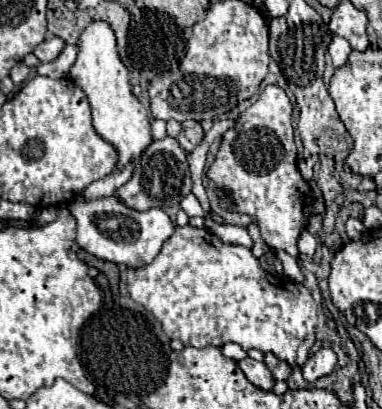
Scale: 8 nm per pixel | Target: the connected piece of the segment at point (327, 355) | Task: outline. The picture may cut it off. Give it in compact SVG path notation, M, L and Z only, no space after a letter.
M320 348L318 352L314 352L308 362L304 364L302 372L304 372L304 378L308 382L314 382L326 374L330 374L336 366L336 354L332 348Z

